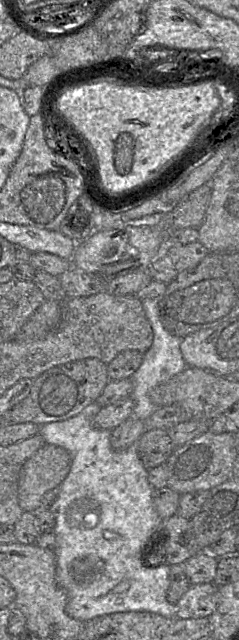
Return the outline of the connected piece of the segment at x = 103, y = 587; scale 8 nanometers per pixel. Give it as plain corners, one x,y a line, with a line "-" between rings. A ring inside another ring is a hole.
95,407
68,420
40,426
38,432
45,444
62,447
72,455
70,472
59,486
58,497
50,507
56,519
57,582
67,595
66,613
81,622
119,612
153,612
175,619
177,606
167,600
171,565
147,567
149,557
156,555
158,546
149,549
147,555
144,546
153,530
161,529
163,521
154,506
155,489
148,482
148,469
139,457
137,443
125,451
112,449
111,431
95,427
94,414

